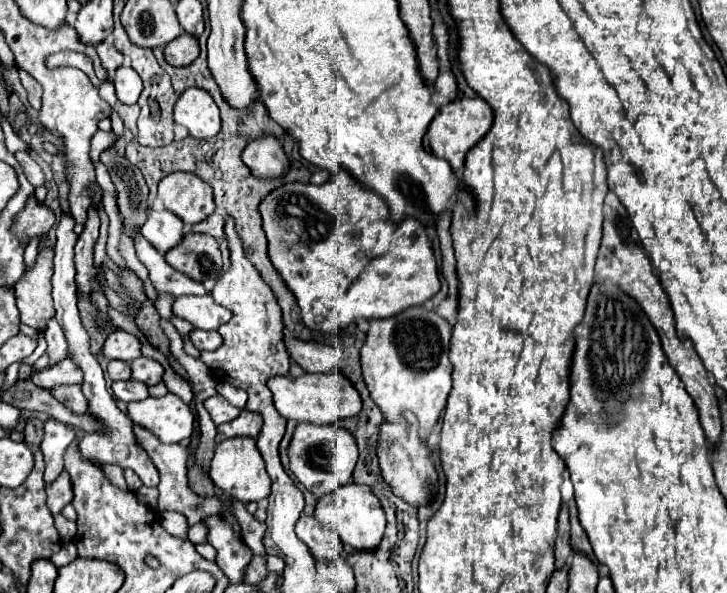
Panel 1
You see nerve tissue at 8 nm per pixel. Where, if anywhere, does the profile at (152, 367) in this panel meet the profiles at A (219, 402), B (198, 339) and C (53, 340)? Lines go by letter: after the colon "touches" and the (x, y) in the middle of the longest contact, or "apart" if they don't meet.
A: apart
B: apart
C: apart

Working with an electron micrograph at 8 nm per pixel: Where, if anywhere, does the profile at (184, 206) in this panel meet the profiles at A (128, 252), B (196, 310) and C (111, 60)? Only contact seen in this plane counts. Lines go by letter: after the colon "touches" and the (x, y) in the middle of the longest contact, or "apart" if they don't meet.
A: apart
B: apart
C: apart

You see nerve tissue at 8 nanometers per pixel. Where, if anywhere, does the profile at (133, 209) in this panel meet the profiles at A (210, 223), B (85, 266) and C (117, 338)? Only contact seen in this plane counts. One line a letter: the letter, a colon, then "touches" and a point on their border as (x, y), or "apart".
A: apart
B: apart
C: apart

